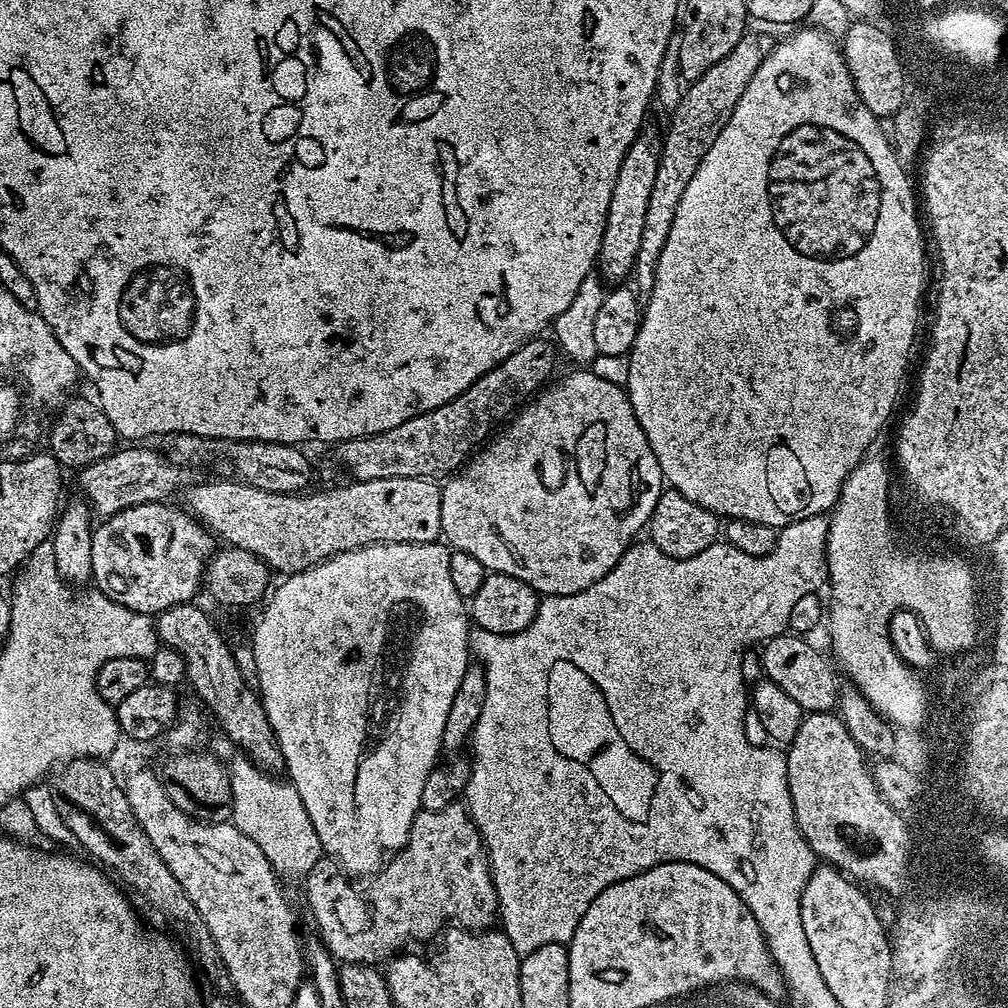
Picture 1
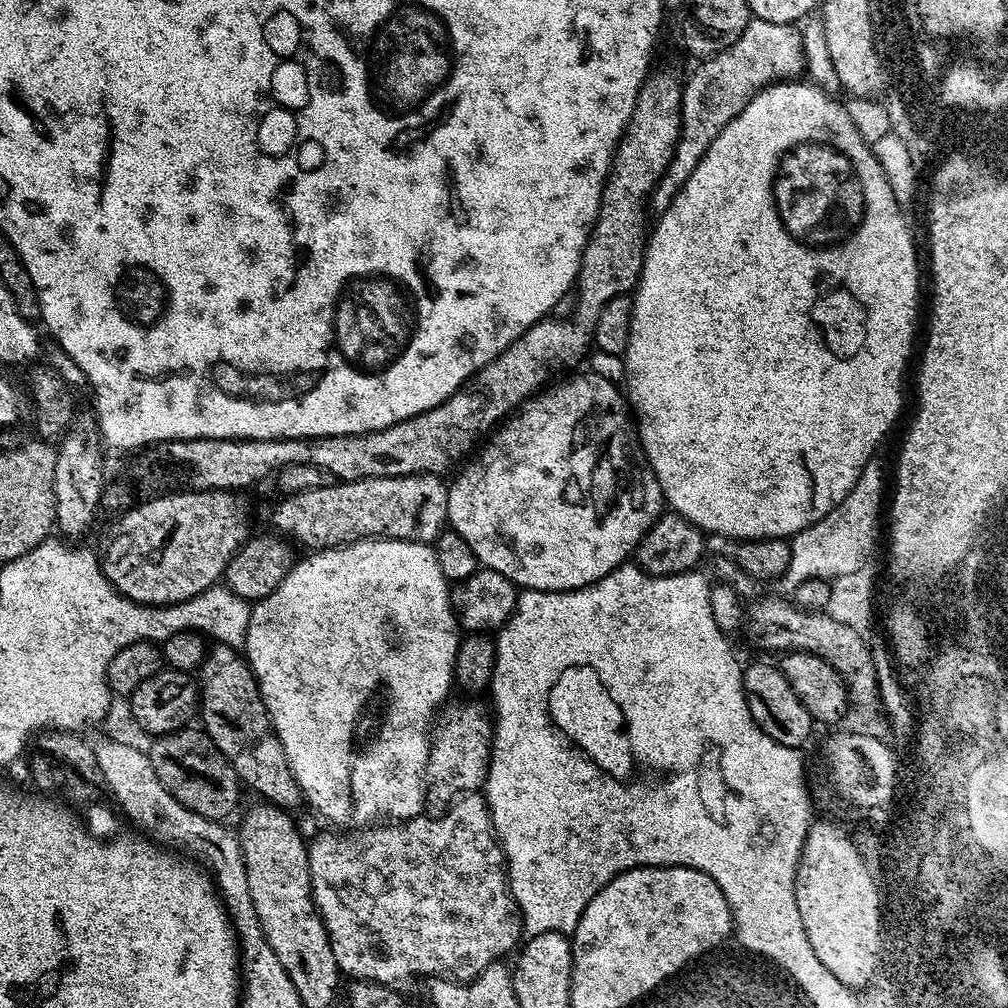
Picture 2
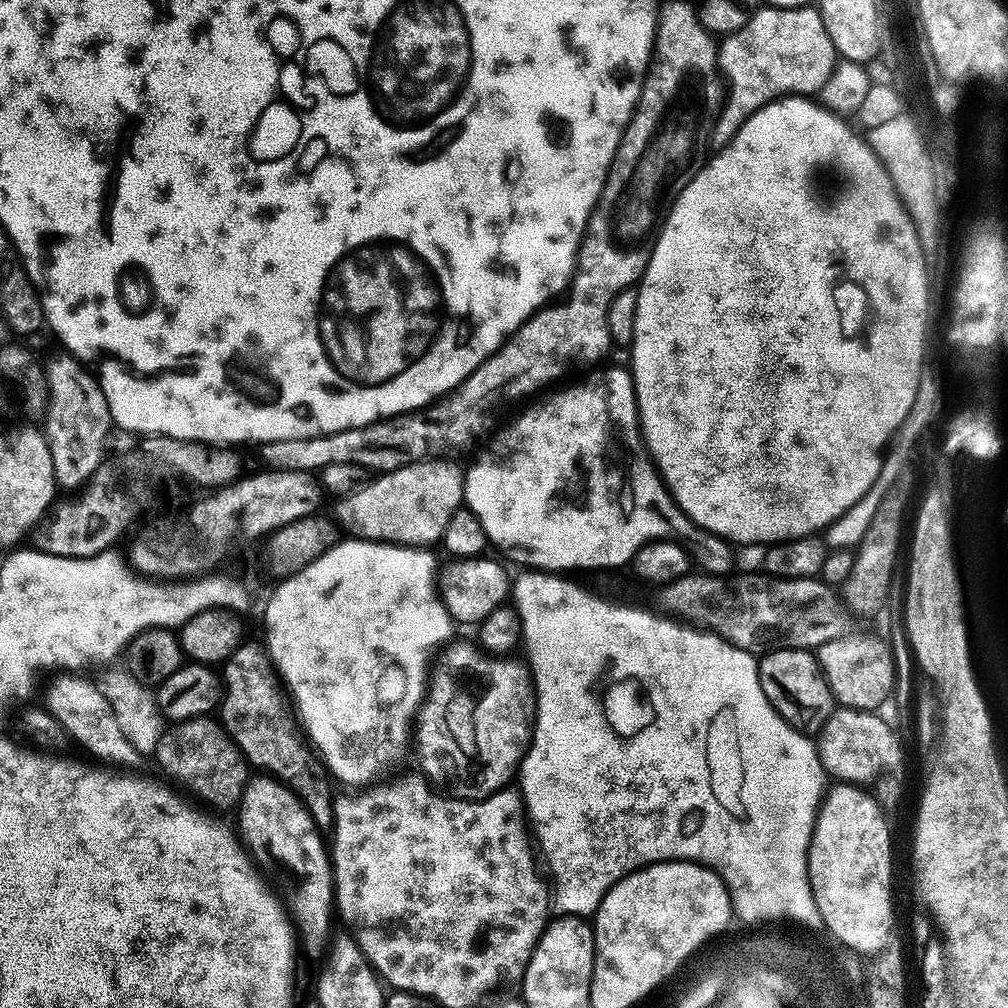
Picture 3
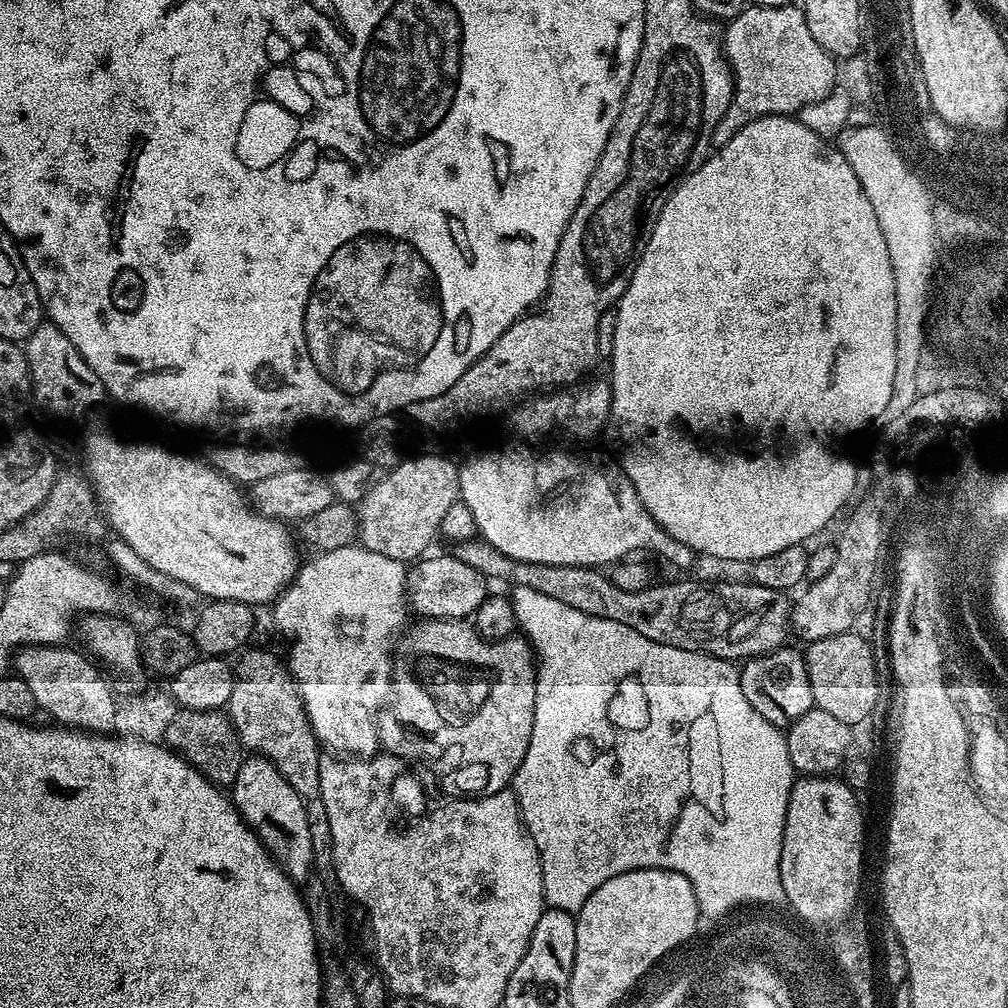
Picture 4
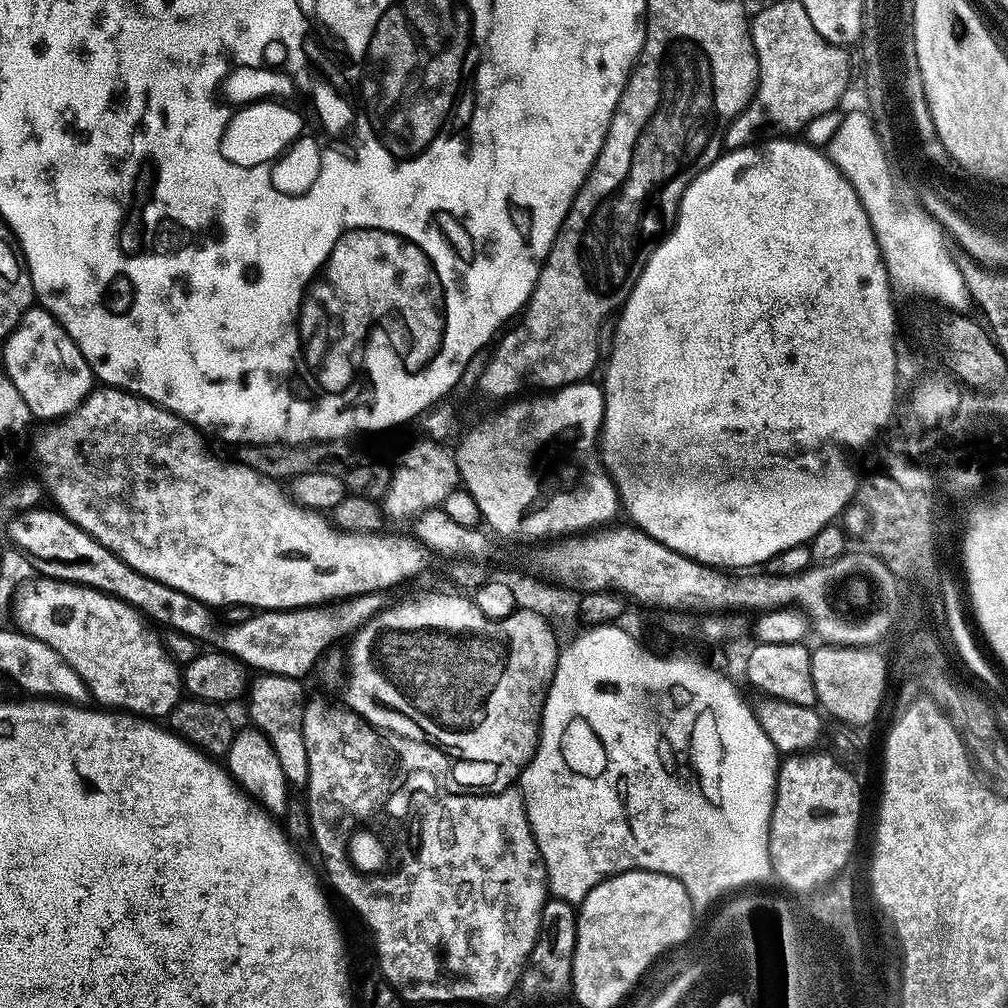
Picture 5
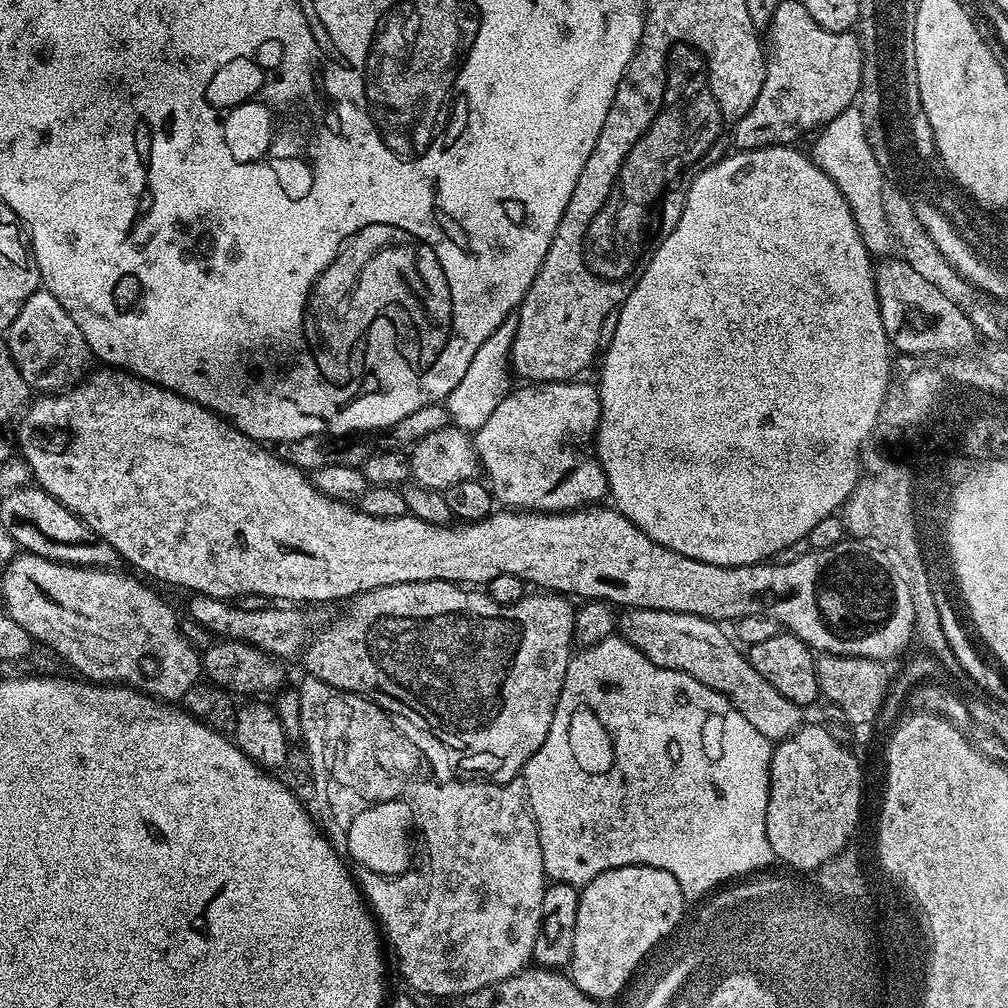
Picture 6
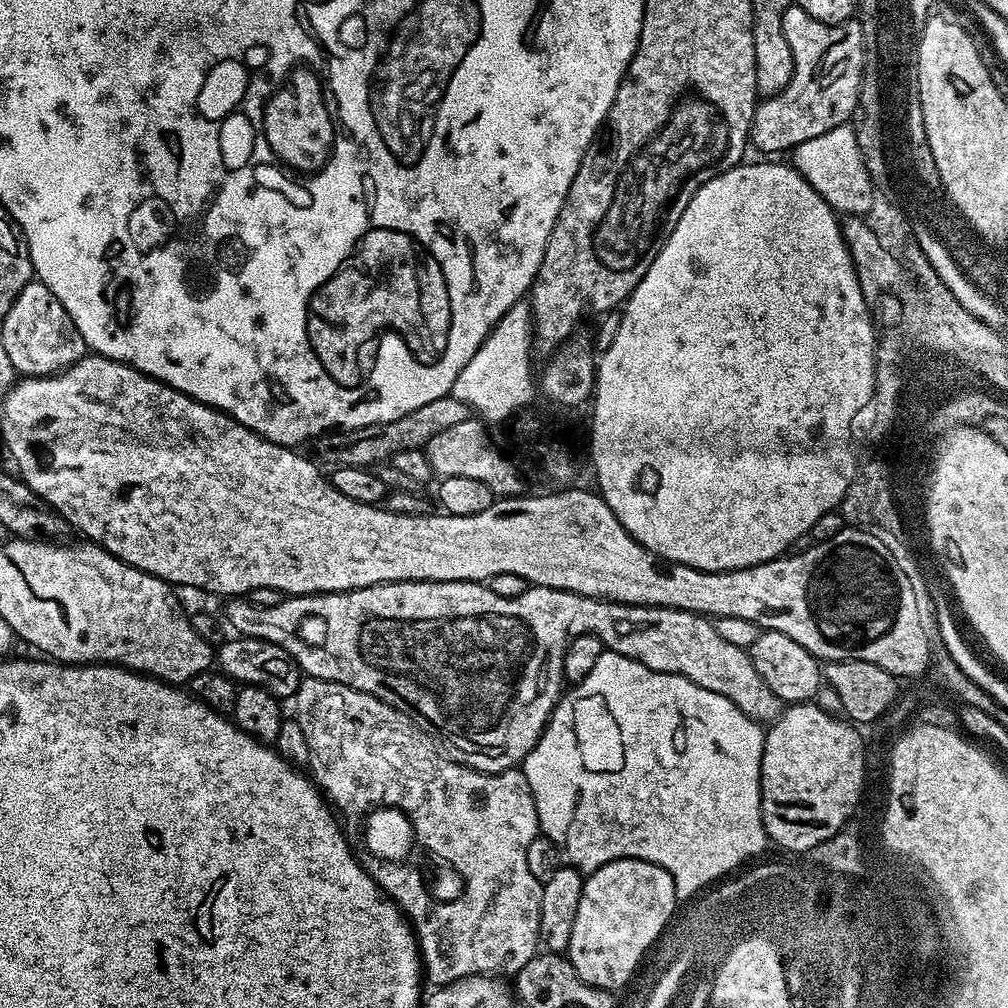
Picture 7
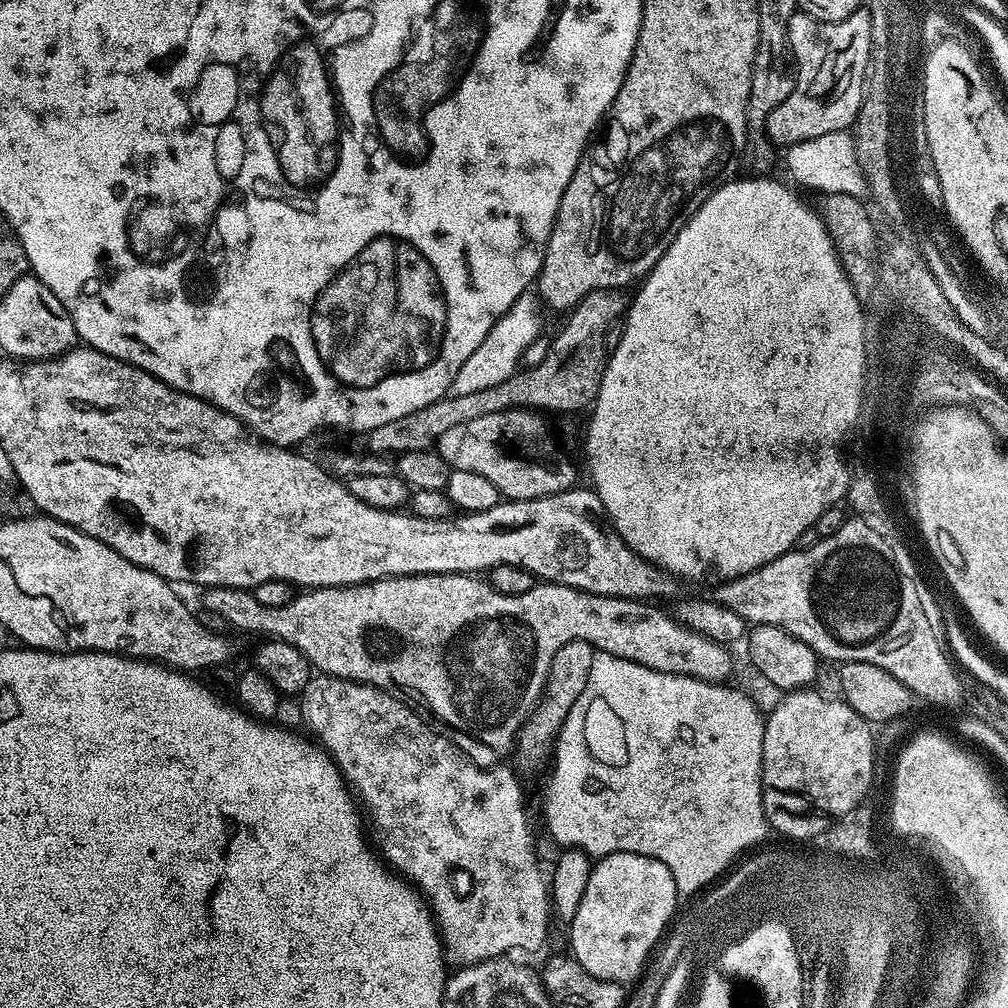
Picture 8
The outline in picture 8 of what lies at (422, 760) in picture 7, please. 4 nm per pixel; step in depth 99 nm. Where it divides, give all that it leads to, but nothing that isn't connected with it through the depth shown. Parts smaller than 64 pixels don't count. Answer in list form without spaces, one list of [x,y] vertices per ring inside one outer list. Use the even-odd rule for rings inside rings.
[[[323,674],[313,675],[312,680],[305,686],[302,693],[302,701],[304,700],[304,716],[308,719],[308,724],[312,727],[311,735],[315,737],[317,741],[322,745],[325,752],[335,760],[336,765],[343,772],[345,779],[351,784],[351,787],[358,793],[359,799],[362,801],[363,807],[369,808],[372,811],[372,820],[380,827],[380,836],[384,843],[383,855],[386,857],[387,863],[391,865],[393,869],[399,870],[425,897],[430,898],[431,907],[434,909],[434,918],[438,923],[438,931],[442,937],[442,943],[446,949],[446,956],[449,961],[457,960],[455,963],[460,966],[467,966],[470,964],[477,964],[483,960],[495,960],[497,958],[507,957],[509,954],[516,954],[516,951],[520,952],[536,952],[544,944],[544,939],[548,936],[548,916],[550,920],[550,888],[546,883],[546,876],[540,873],[540,864],[536,861],[536,852],[532,849],[532,832],[528,829],[528,816],[524,813],[524,796],[520,793],[520,784],[516,781],[517,773],[513,771],[511,767],[504,768],[505,766],[493,766],[491,768],[482,768],[480,765],[474,763],[468,755],[465,754],[458,746],[454,746],[454,742],[450,742],[442,735],[441,732],[435,732],[428,724],[424,722],[422,717],[416,715],[414,709],[409,708],[404,701],[400,700],[396,695],[391,692],[383,692],[380,688],[374,687],[372,684],[359,684],[356,680],[343,680],[337,676],[325,676]],[[512,772],[513,773],[512,773]],[[516,775],[516,776],[515,776]],[[360,791],[360,792],[359,792]],[[364,799],[364,800],[363,800]],[[365,804],[365,805],[364,805]],[[392,830],[398,830],[398,838],[400,838],[400,844],[398,844],[398,850],[396,850],[396,836],[392,836]],[[402,852],[402,854],[400,854]],[[401,868],[401,869],[400,869]],[[456,888],[461,892],[460,897],[456,897]]]

